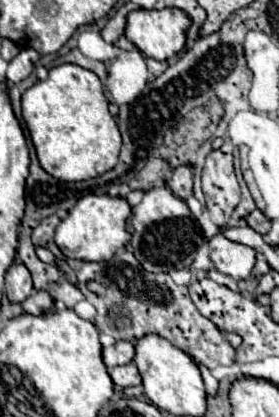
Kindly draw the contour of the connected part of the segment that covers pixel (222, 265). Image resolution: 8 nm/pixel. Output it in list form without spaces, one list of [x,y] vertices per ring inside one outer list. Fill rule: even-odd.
[[[222,232],[210,240],[210,258],[218,272],[236,280],[246,280],[254,268],[256,250],[228,240]]]

